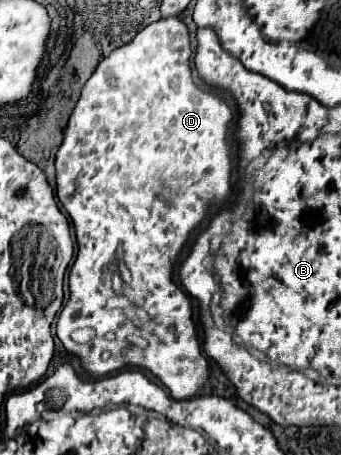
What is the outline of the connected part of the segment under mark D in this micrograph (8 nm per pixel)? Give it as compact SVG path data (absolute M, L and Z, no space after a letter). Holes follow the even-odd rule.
M166 17L166 19L158 19L150 25L146 25L130 43L126 43L126 45L114 49L110 55L106 55L98 63L92 77L84 83L82 95L80 95L80 99L78 99L78 103L76 103L76 107L74 107L70 119L68 119L68 125L66 125L66 131L64 131L64 141L62 141L62 145L56 153L56 195L58 195L60 203L64 205L66 213L70 215L70 219L72 219L72 225L74 225L74 231L76 231L76 241L78 241L78 255L76 255L76 261L74 261L74 265L70 269L70 277L68 277L70 299L58 315L56 329L58 329L58 339L62 341L66 351L78 357L82 369L88 375L102 377L102 375L110 375L110 373L116 373L116 371L122 371L122 369L128 369L128 367L138 367L138 369L144 367L144 369L152 371L170 389L172 397L176 397L176 399L190 399L206 387L208 377L210 377L210 367L208 367L206 355L200 349L196 325L190 317L192 315L192 303L190 303L188 295L184 295L184 291L174 283L172 271L174 271L174 265L178 263L180 253L182 253L182 245L184 245L182 237L188 237L188 235L192 235L194 229L198 229L198 225L202 223L208 207L220 205L220 203L224 203L222 197L228 199L232 195L232 155L230 155L230 141L228 141L230 117L232 117L230 107L226 105L226 101L222 97L218 97L210 89L200 89L194 83L192 73L190 73L188 27L178 17ZM204 173L208 175L208 183L202 183ZM118 245L124 245L124 261L132 261L132 263L140 261L138 263L138 281L140 282L132 281L132 285L124 285L124 293L114 297L112 287L104 285L100 277L102 277L102 267L116 253Z

